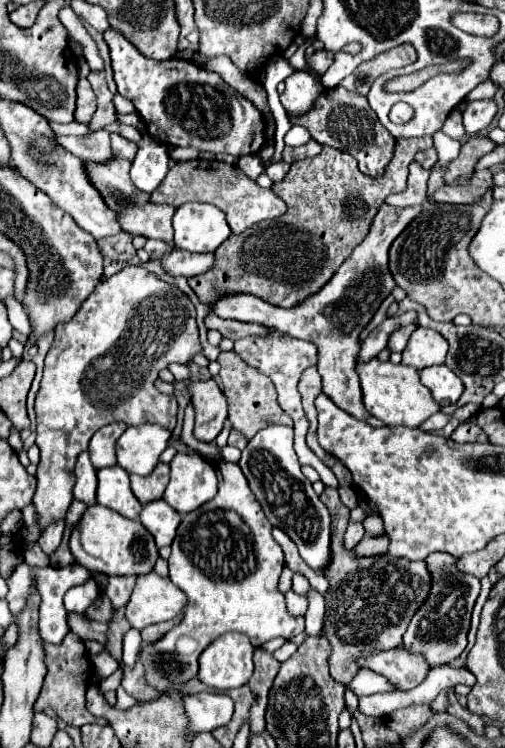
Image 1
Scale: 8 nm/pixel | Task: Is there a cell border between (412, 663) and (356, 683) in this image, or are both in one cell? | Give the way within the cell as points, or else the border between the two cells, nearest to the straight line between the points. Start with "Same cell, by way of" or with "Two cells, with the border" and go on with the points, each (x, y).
Two cells, with the border (362, 668), (369, 668), (369, 670), (385, 676), (393, 684), (396, 684), (398, 689)

